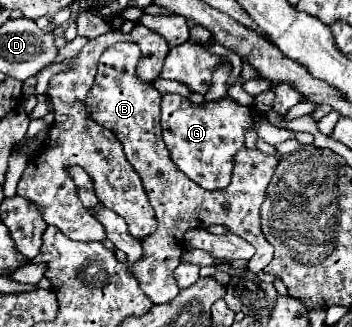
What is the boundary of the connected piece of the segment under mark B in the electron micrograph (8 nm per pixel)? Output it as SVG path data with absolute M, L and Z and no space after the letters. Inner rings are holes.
M120 42L104 50L94 88L86 96L86 112L101 126L112 130L123 144L128 162L140 175L144 189L158 218L158 228L148 238L142 240L142 262L134 266L132 274L140 282L140 288L154 304L170 302L180 290L172 276L174 268L180 264L182 256L182 236L190 228L206 226L226 226L232 234L244 238L256 248L256 254L250 258L250 272L258 274L272 260L272 246L260 232L260 206L266 198L266 188L278 166L276 156L262 154L260 150L242 148L234 156L234 174L228 188L222 190L204 190L198 184L190 182L176 164L170 160L170 154L162 142L160 126L160 92L148 82L136 78L136 64L140 60L140 48L134 42Z

